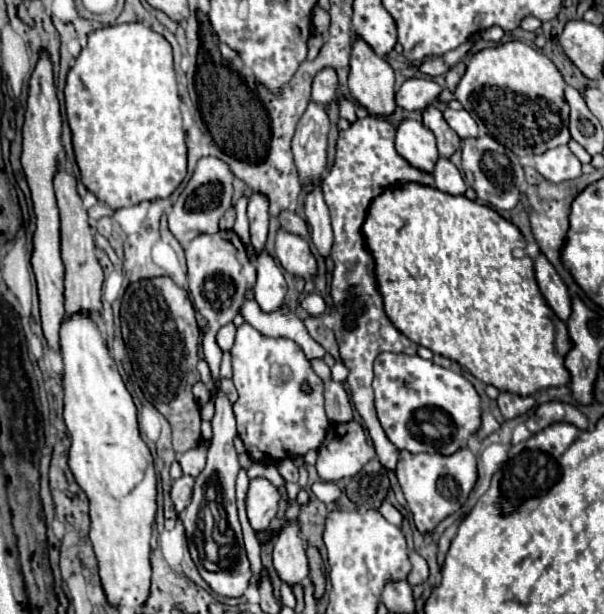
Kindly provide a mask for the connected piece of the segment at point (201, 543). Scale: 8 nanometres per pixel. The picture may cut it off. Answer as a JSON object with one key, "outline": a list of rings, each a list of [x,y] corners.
{"outline":[[[219,378],[213,380],[211,386],[215,386],[215,392],[211,396],[215,404],[215,416],[211,420],[213,438],[211,438],[211,448],[207,454],[207,466],[195,478],[191,504],[179,514],[179,520],[185,526],[189,552],[201,578],[219,596],[237,598],[237,596],[243,596],[251,578],[249,560],[247,560],[245,546],[243,546],[243,532],[241,532],[237,506],[235,506],[235,478],[241,468],[237,462],[235,446],[233,446],[233,440],[237,436],[237,422],[233,418],[233,404],[229,402],[227,394],[221,390],[221,380]]]}

